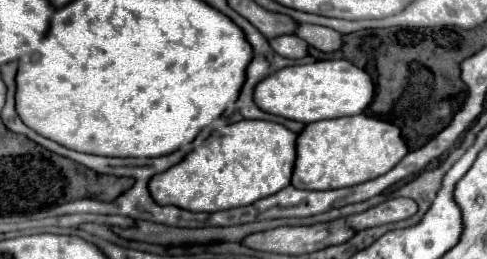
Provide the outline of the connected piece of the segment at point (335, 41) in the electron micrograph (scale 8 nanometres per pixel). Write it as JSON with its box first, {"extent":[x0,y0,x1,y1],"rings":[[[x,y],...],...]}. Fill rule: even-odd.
{"extent":[297,25,343,53],"rings":[[[299,25],[297,37],[301,37],[309,45],[313,45],[315,49],[325,51],[325,53],[337,51],[343,45],[341,33],[337,33],[335,29],[329,29],[329,27],[321,27],[321,25]]]}

